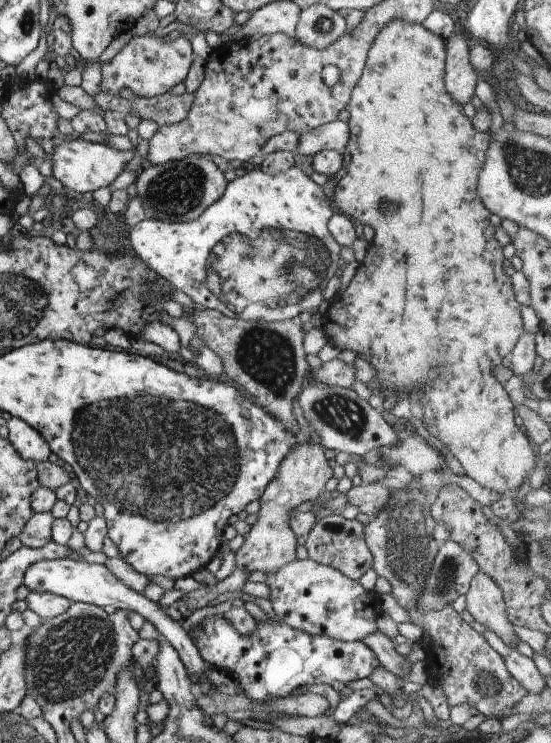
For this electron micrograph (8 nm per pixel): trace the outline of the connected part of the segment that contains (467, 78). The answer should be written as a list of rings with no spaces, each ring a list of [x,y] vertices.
[[[463,32],[447,38],[446,60],[444,63],[444,88],[447,95],[459,106],[470,102],[479,74],[468,62],[469,40]]]

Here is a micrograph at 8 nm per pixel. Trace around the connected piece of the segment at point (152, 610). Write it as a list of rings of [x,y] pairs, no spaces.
[[[54,559],[51,561],[43,560],[29,566],[22,577],[22,584],[29,591],[37,593],[49,592],[53,595],[73,601],[74,603],[86,603],[103,609],[104,606],[113,606],[113,608],[123,609],[125,611],[139,614],[143,621],[149,622],[159,637],[163,638],[174,650],[185,668],[186,672],[194,674],[197,677],[195,689],[201,693],[215,691],[210,688],[209,682],[201,674],[208,667],[199,657],[195,646],[185,630],[181,628],[179,622],[172,620],[164,610],[155,602],[145,598],[141,593],[133,591],[131,588],[122,584],[109,570],[101,564],[89,564],[84,560]]]

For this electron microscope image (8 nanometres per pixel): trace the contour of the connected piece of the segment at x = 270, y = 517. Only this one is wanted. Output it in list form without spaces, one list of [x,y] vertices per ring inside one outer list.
[[[299,438],[281,460],[274,478],[265,486],[260,495],[260,508],[256,513],[256,522],[251,523],[251,529],[243,537],[245,542],[234,552],[235,565],[248,574],[255,571],[275,573],[282,565],[295,561],[296,541],[293,532],[288,528],[291,515],[289,511],[304,501],[313,501],[325,489],[331,486],[332,462],[325,460],[322,448],[311,441],[305,443]]]

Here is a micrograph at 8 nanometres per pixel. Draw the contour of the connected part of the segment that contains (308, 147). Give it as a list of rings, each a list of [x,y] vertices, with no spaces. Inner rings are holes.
[[[338,119],[320,125],[312,132],[304,133],[298,141],[297,153],[313,156],[322,149],[343,152],[349,141],[349,128],[346,122]]]

